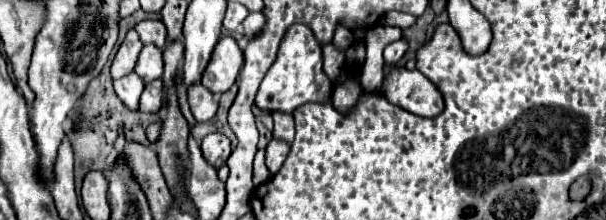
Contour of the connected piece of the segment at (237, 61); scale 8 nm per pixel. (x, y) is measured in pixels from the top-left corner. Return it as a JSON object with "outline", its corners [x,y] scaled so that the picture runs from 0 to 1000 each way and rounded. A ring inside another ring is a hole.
{"outline":[[[365,168],[355,232],[351,268],[345,277],[345,305],[335,332],[332,377],[351,414],[355,432],[365,432],[381,405],[381,386],[391,368],[391,341],[401,305],[401,232],[388,195],[384,168]]]}

